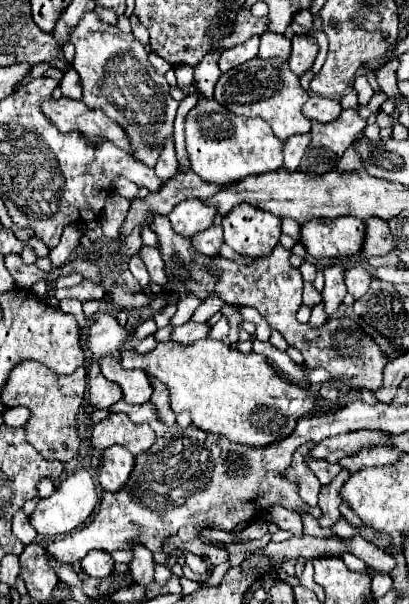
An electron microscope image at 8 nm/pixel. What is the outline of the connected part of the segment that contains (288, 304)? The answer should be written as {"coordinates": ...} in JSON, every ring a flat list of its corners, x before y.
{"coordinates":[[277,244,271,254,255,258,253,264,239,264,233,260,219,262,217,272,205,272,205,284,209,290,215,290,225,304,257,308,267,318,269,326,279,330,287,344,295,346,303,354,305,366,325,368,331,372,335,382,345,386,363,386,373,392,381,390,383,366,387,364,387,358,353,318,333,318,319,328,311,328,309,324,301,324,297,320,304,281,299,270,291,266,289,256,291,252]]}

